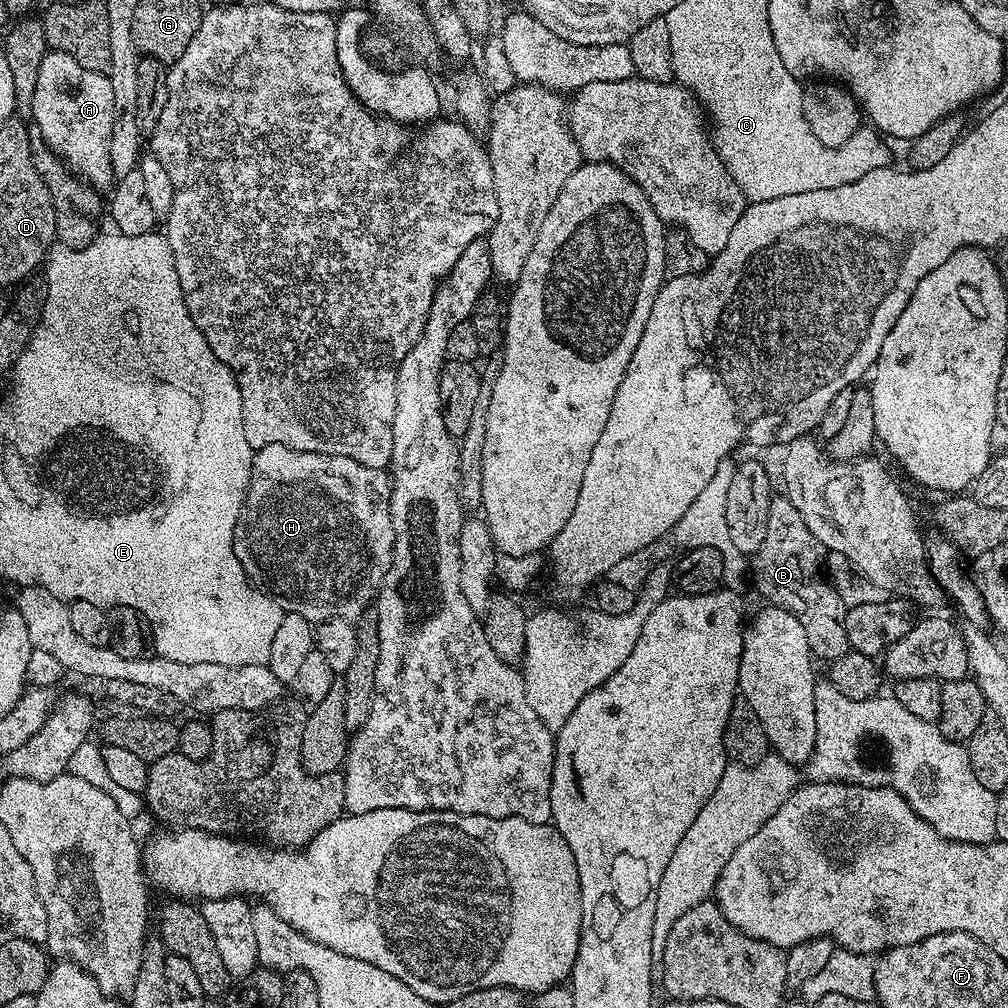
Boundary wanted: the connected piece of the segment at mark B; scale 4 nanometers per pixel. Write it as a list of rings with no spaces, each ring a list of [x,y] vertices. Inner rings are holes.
[[[783,494],[773,495],[770,502],[770,518],[766,518],[766,538],[762,546],[754,553],[750,560],[750,580],[756,583],[756,588],[765,596],[767,603],[772,606],[779,605],[781,608],[790,610],[798,622],[802,622],[802,630],[806,630],[806,642],[810,642],[810,650],[817,661],[831,662],[842,658],[850,649],[846,638],[846,626],[844,625],[844,613],[846,611],[843,602],[832,585],[823,575],[816,573],[816,564],[812,560],[823,561],[825,549],[820,547],[818,538],[810,534],[810,526],[798,514],[794,502],[790,502]]]

